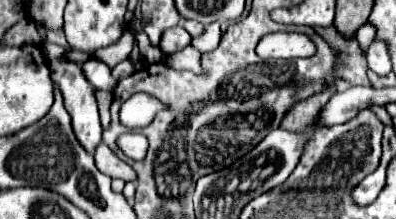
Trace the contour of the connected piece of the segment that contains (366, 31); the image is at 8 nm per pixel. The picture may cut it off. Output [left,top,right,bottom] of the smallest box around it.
[356,23,376,56]

